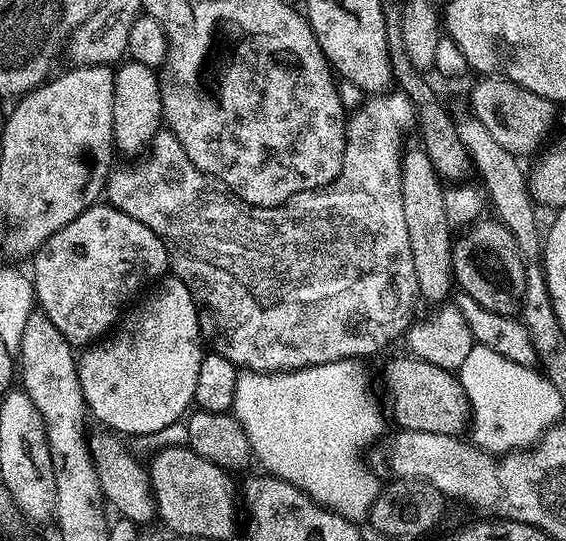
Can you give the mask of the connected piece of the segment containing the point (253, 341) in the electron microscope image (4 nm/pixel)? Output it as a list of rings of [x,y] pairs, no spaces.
[[[384,92],[370,95],[359,103],[357,109],[347,119],[347,143],[345,144],[345,160],[341,172],[328,186],[319,190],[302,190],[297,192],[288,202],[280,206],[250,206],[241,200],[221,180],[201,172],[185,156],[185,148],[181,148],[181,140],[170,128],[160,128],[146,147],[145,153],[136,162],[128,166],[116,165],[107,175],[105,198],[110,206],[125,212],[125,216],[133,216],[133,220],[141,220],[145,228],[149,228],[167,246],[169,266],[174,277],[182,280],[193,296],[195,306],[199,310],[199,332],[209,343],[214,353],[225,356],[233,365],[247,372],[273,374],[289,370],[304,370],[307,366],[329,364],[342,358],[363,360],[366,354],[375,354],[383,350],[394,338],[402,339],[407,327],[416,317],[415,301],[420,301],[417,271],[413,268],[413,252],[409,248],[409,231],[405,228],[405,212],[401,205],[401,188],[399,187],[399,129],[413,114],[410,99],[400,92]]]

